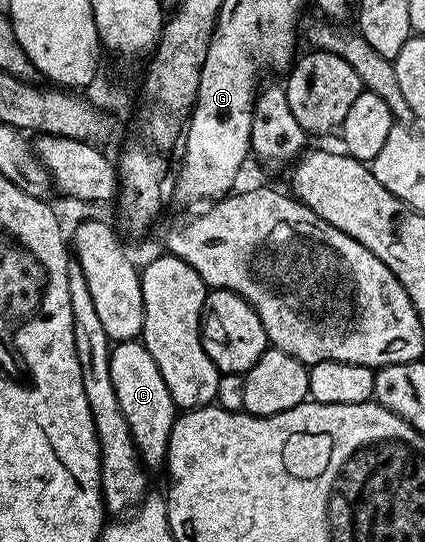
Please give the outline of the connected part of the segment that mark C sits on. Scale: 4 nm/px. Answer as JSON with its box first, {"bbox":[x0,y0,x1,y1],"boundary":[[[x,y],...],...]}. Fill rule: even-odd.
{"bbox":[110,341,178,468],"boundary":[[[143,341],[117,342],[112,346],[110,380],[114,384],[114,396],[118,396],[118,408],[122,416],[126,416],[126,424],[140,454],[140,461],[148,468],[163,467],[168,457],[170,432],[176,423],[178,408],[170,396],[170,388],[166,388],[166,380],[162,380],[162,372],[158,372],[158,364],[154,364],[154,356],[150,356]]]}

